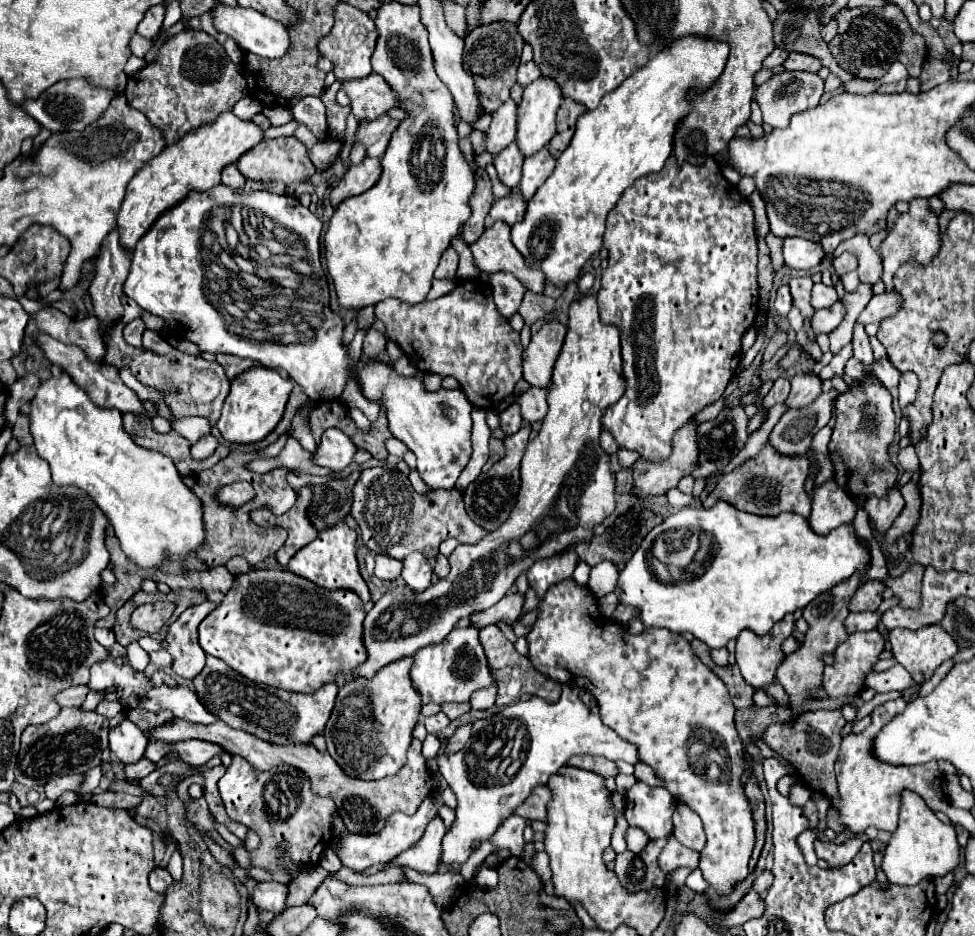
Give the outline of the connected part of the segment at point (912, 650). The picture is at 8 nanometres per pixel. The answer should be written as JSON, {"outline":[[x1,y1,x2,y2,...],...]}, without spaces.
{"outline":[[924,625,916,633,908,629,892,629,890,645,896,661,914,677,916,683,924,683,932,677,934,669,952,659,958,651,952,635,942,625]]}

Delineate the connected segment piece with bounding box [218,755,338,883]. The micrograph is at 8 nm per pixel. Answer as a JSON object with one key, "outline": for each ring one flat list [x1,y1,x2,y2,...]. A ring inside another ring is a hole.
{"outline":[[232,755,232,763,226,773,218,781,218,789,228,811,230,819,248,825,248,829,256,831,262,837,262,845,252,851,252,865,272,869,274,881,290,883,284,867,284,849,278,849,282,841,288,841,290,857,298,865,314,865,320,861,322,853,328,849,332,841,332,817,336,817,338,809,328,797,318,797,310,793,310,781,298,771,290,767,272,769,268,773,260,773,244,761,240,755],[284,783,284,803,280,801,280,785]]}

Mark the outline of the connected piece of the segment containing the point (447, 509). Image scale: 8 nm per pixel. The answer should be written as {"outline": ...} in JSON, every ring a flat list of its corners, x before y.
{"outline":[[382,465,364,469,352,493,354,501,350,515,356,519,362,531,364,545,380,555,404,559,408,553,420,551,432,559,438,555,438,545,448,537,456,537,460,543,478,543,488,535,484,527,476,525,468,517,460,489,438,489,430,491,428,495,420,495,410,485,410,479,398,469,388,469]]}

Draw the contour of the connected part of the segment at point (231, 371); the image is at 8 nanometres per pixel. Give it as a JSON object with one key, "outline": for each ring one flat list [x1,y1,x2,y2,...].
{"outline":[[216,355,216,361,218,361,220,365,224,365,228,379,234,379,236,375,240,375,242,371,246,371,246,369,250,369,250,367,254,365,254,361,240,359,240,357,236,357,236,355]]}

